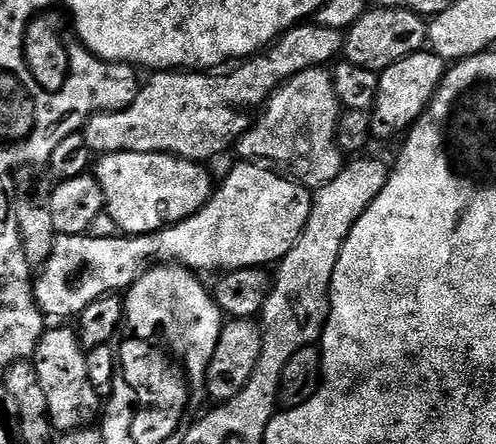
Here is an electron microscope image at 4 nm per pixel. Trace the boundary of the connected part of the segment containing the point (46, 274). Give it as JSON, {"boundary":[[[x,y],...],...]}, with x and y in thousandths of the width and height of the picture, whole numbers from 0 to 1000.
{"boundary":[[[528,367],[480,369],[460,385],[458,401],[444,417],[440,410],[425,437],[425,450],[401,477],[353,507],[339,507],[335,516],[319,516],[315,525],[230,529],[232,534],[183,534],[185,529],[157,525],[113,532],[99,583],[69,626],[71,680],[79,685],[89,716],[157,716],[159,705],[171,700],[179,682],[188,682],[188,673],[204,673],[216,660],[246,662],[315,597],[357,595],[403,617],[425,615],[431,606],[464,610],[560,599],[571,579],[591,565],[595,541],[623,502],[629,428]]]}

